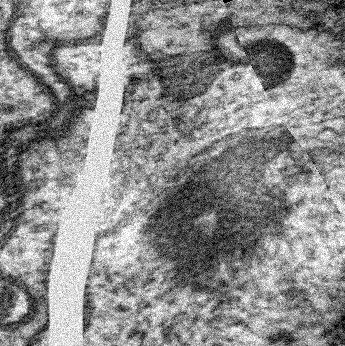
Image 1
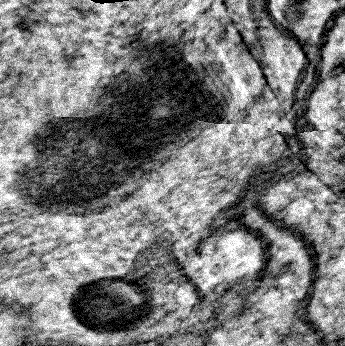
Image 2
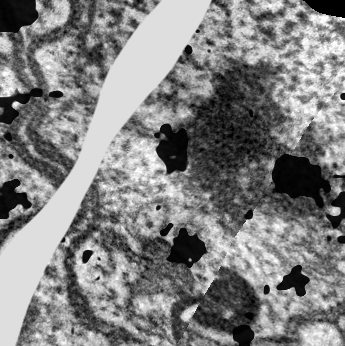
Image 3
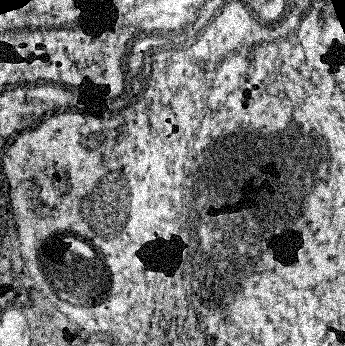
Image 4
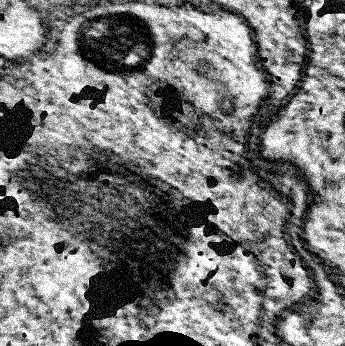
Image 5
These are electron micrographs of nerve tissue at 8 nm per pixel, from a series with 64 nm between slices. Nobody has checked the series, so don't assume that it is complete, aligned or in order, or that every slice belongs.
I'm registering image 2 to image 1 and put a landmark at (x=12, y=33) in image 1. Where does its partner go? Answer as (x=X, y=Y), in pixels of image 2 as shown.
(x=309, y=278)

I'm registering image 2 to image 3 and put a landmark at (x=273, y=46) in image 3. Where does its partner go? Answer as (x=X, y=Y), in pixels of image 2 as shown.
(x=134, y=13)

